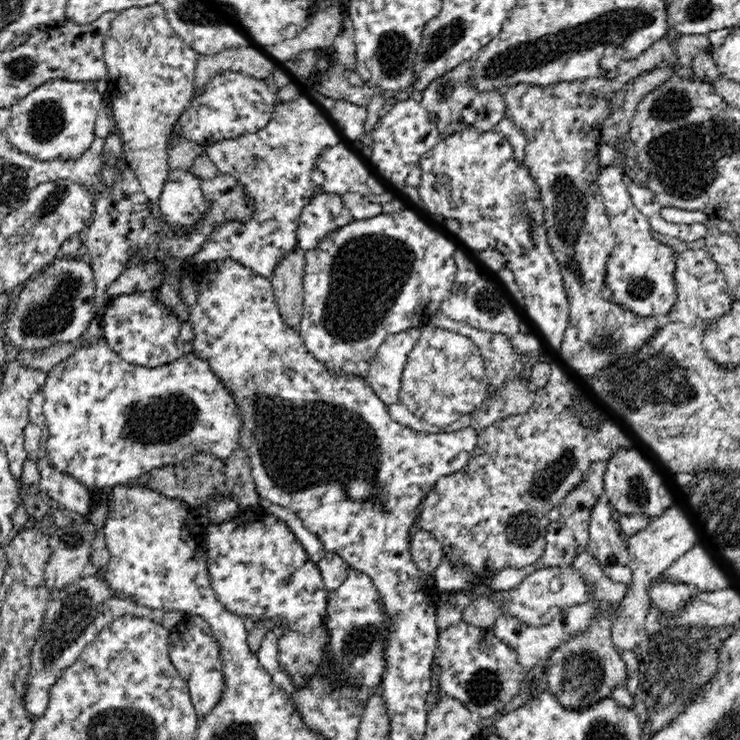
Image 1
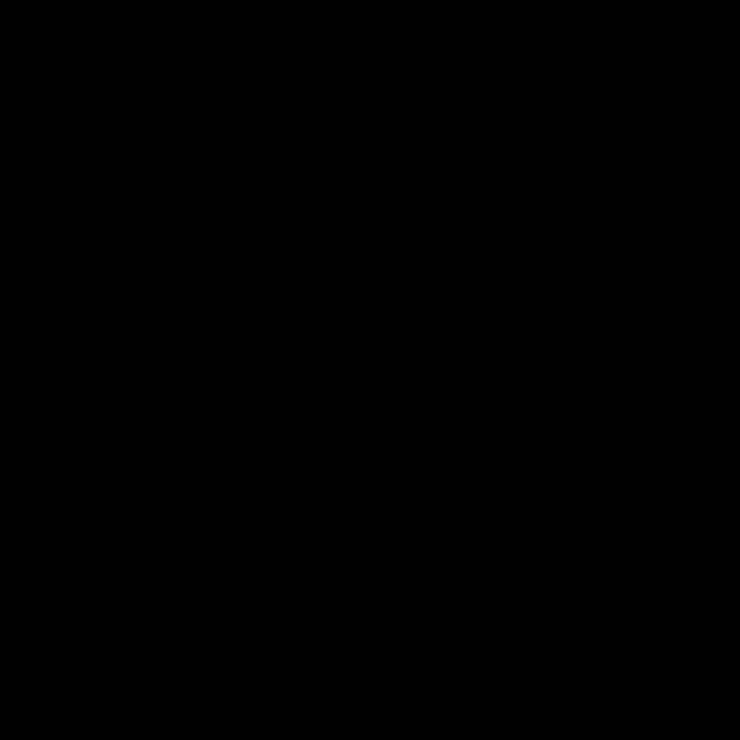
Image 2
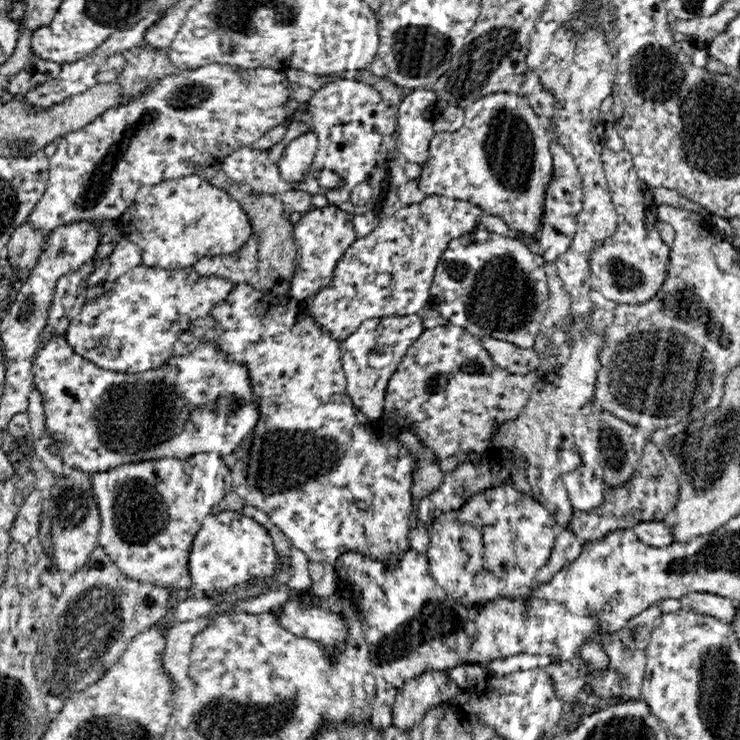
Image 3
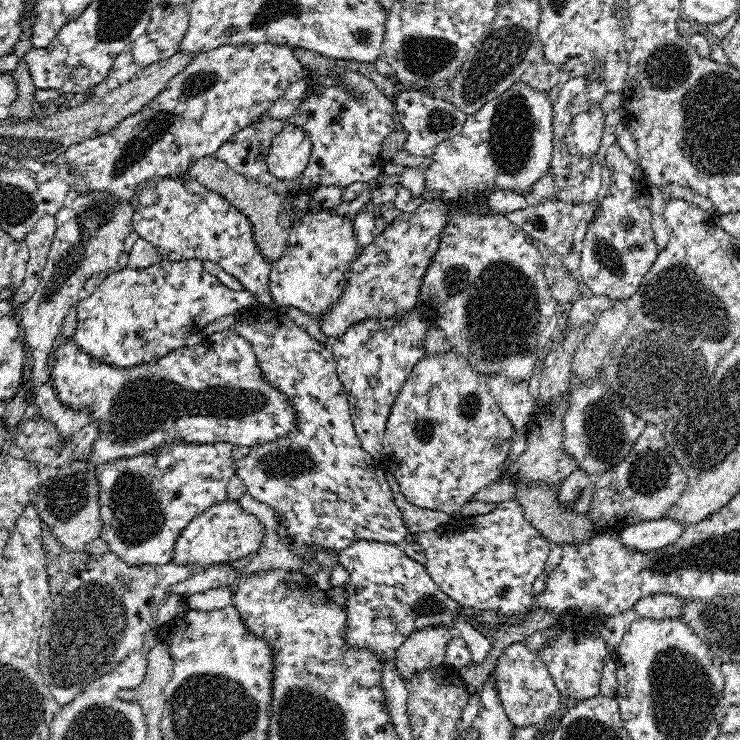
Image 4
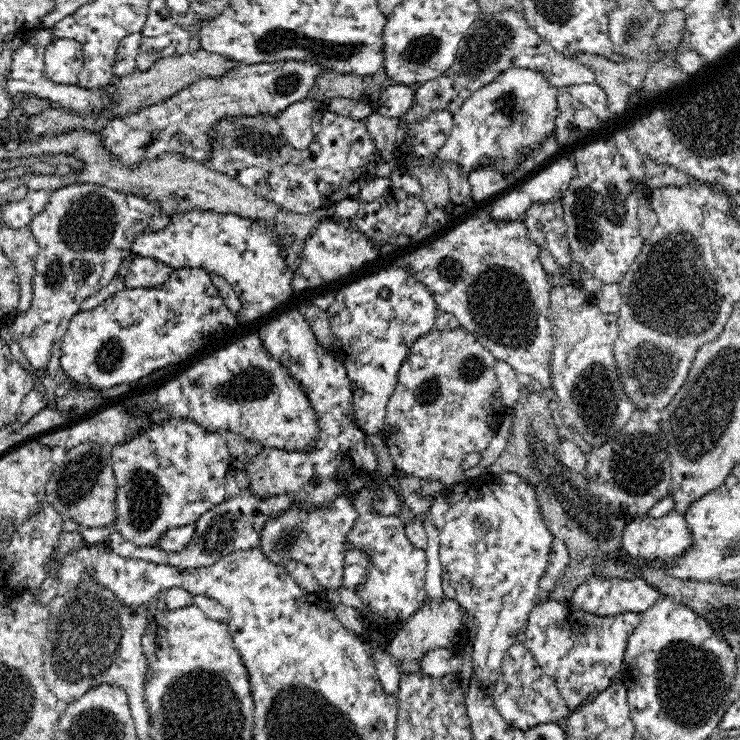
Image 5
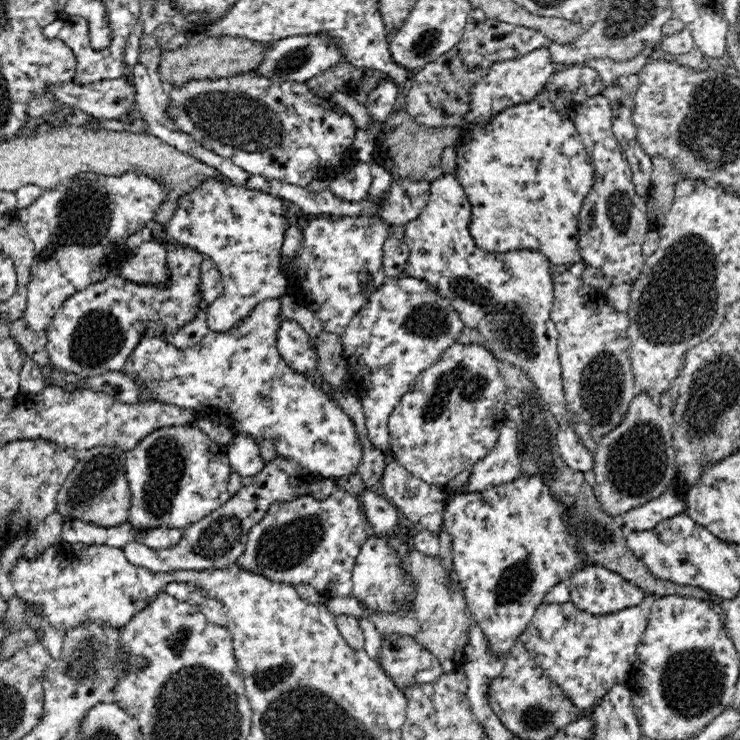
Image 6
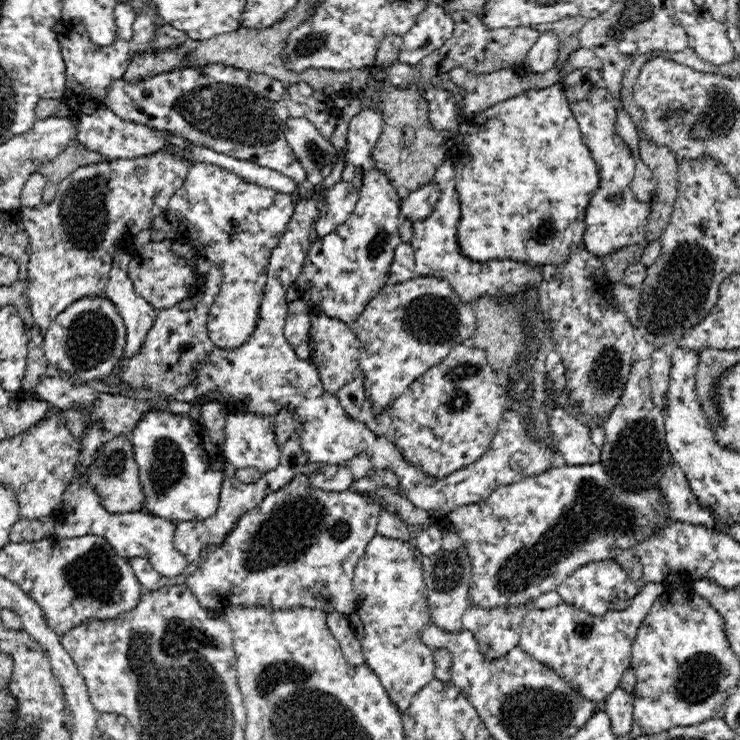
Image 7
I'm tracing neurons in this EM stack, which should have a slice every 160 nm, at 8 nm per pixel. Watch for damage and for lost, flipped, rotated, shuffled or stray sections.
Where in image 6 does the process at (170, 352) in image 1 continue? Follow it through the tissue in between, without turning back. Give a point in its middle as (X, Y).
(93, 334)

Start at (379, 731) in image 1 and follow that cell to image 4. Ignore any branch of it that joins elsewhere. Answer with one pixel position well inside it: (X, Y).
(425, 650)

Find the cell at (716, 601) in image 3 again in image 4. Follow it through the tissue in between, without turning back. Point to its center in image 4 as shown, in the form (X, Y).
(658, 607)

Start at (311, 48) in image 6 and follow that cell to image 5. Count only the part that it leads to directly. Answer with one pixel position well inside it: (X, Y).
(182, 123)

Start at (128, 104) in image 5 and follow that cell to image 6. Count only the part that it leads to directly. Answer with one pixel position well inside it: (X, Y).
(207, 57)

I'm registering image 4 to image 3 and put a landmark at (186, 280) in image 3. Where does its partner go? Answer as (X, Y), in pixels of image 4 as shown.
(192, 278)

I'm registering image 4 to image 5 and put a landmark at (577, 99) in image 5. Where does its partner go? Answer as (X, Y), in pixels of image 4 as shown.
(575, 87)

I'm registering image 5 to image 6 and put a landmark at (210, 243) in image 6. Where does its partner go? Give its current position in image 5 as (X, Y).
(219, 259)

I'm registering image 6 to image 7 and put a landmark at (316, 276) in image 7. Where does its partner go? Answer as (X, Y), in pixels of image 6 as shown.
(316, 276)

